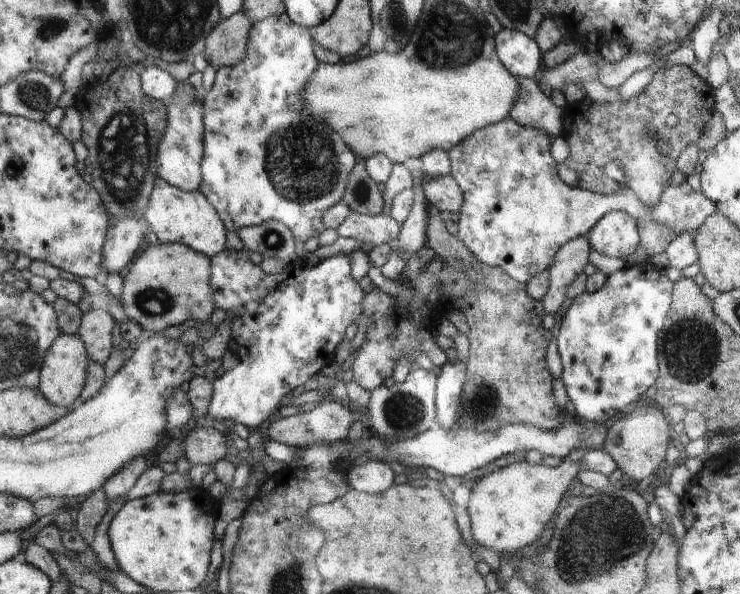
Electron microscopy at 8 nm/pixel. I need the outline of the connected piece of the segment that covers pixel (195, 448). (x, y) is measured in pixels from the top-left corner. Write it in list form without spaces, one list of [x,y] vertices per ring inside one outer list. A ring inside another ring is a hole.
[[[208,424],[192,425],[186,439],[186,458],[192,466],[198,464],[214,465],[224,458],[226,440],[224,434]]]

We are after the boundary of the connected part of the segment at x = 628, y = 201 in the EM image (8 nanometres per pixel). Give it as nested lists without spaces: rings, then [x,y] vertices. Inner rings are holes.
[[[509,115],[496,124],[490,124],[474,132],[448,151],[452,165],[450,174],[456,179],[463,194],[456,236],[462,244],[466,245],[466,248],[469,248],[469,252],[473,253],[478,261],[484,265],[502,268],[514,280],[528,283],[533,276],[546,271],[552,264],[552,256],[556,255],[566,242],[592,230],[610,212],[626,212],[628,216],[634,217],[634,220],[652,218],[658,224],[670,226],[677,235],[682,232],[694,235],[705,224],[706,219],[717,211],[717,205],[702,191],[694,191],[687,181],[677,187],[666,187],[660,202],[653,207],[642,204],[638,196],[634,196],[634,192],[630,192],[624,186],[607,195],[599,195],[586,189],[570,186],[556,176],[556,162],[550,152],[551,146],[552,142],[548,142],[546,132],[518,125],[517,121],[512,120]]]

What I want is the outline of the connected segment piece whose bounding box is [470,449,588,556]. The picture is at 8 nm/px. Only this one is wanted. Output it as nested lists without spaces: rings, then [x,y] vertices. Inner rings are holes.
[[[574,450],[563,458],[560,466],[528,464],[519,458],[514,463],[480,477],[470,488],[470,520],[474,540],[503,556],[513,554],[520,548],[530,547],[539,540],[550,522],[550,518],[561,506],[564,492],[570,488],[578,476],[578,460],[582,466],[582,456],[587,450]]]

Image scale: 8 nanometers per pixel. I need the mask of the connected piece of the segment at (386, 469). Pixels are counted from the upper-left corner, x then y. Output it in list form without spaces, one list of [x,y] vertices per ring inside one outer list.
[[[372,458],[361,465],[352,465],[346,470],[346,478],[352,489],[362,492],[382,492],[394,484],[394,471],[390,464]]]

